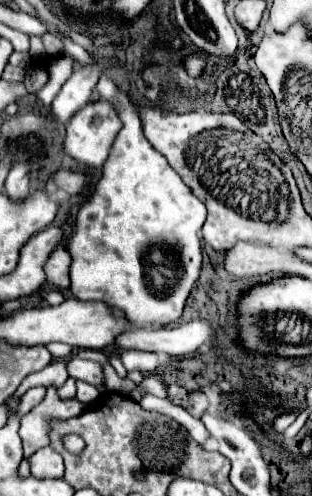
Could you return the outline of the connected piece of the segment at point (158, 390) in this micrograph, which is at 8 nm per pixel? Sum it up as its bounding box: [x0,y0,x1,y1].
[140,376,168,398]

